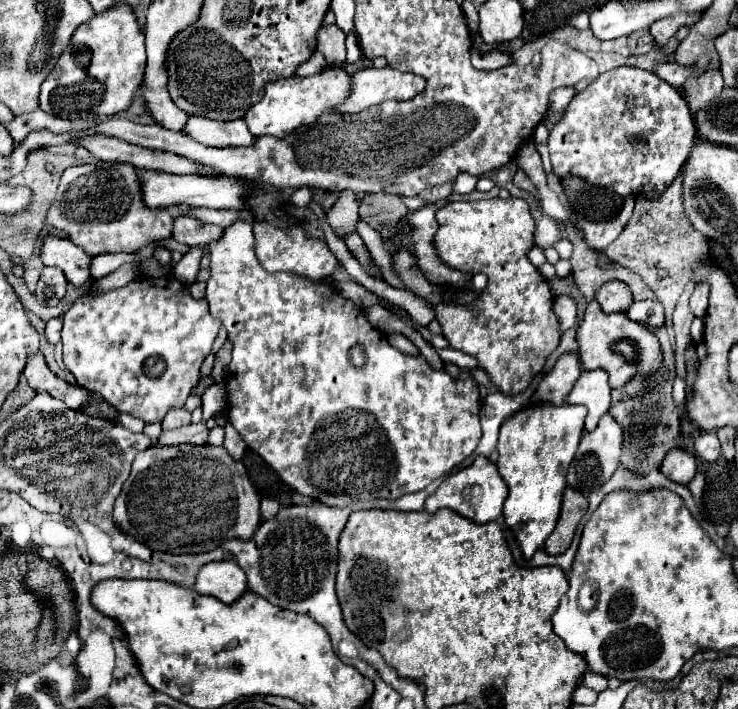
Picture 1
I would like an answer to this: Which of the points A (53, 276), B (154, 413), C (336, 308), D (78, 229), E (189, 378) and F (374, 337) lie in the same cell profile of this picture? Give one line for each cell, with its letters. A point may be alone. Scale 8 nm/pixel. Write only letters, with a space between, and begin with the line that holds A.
A
B E
C F
D

